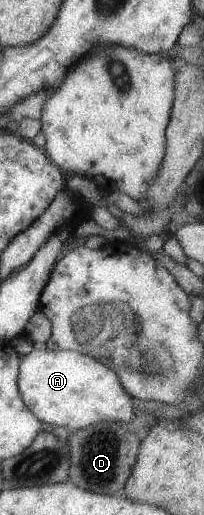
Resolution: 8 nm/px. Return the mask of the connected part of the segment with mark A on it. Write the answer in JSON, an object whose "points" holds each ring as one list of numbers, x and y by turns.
{"points":[[33,349,23,355,18,366,17,386,23,404,37,420,51,426,67,426,73,431,105,421,115,421,121,426,128,426,135,412,133,398,123,390,117,375,97,359,75,351]]}

